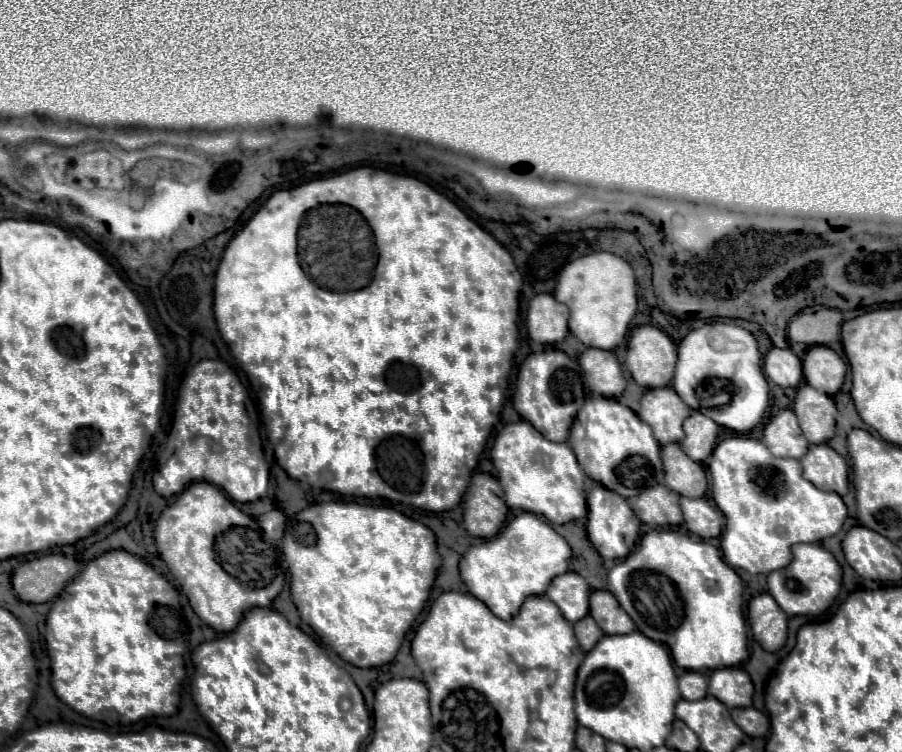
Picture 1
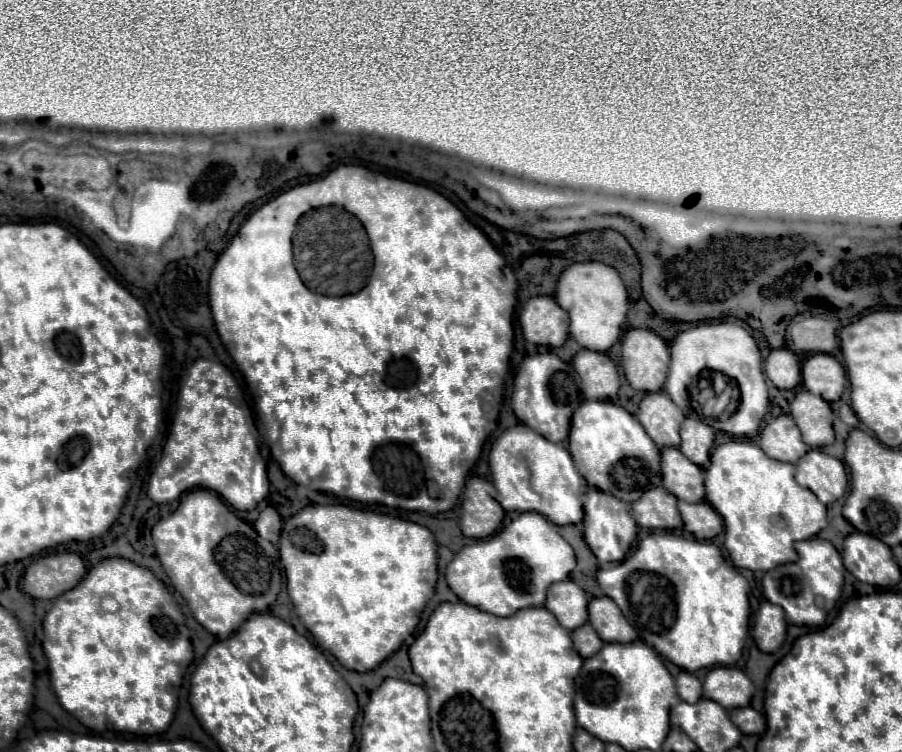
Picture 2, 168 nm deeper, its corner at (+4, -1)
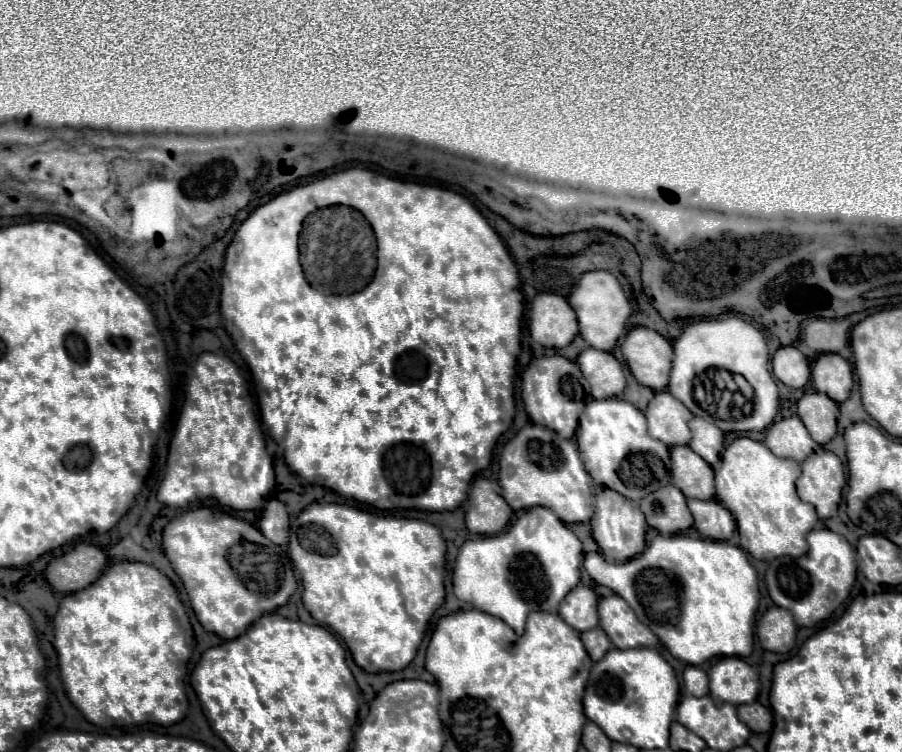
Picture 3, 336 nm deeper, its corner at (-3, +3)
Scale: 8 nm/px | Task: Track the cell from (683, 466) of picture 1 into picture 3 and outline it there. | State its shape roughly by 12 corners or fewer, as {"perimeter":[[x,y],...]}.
{"perimeter":[[687,445],[671,479],[687,499],[713,499],[713,469]]}

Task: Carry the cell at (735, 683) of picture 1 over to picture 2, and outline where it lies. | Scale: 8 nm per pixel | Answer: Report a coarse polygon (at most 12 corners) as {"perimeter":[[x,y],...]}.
{"perimeter":[[714,667],[704,697],[724,709],[748,707],[752,681],[736,667]]}

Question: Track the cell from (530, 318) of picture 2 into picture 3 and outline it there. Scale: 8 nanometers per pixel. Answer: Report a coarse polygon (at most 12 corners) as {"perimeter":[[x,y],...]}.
{"perimeter":[[555,293],[535,297],[531,337],[543,347],[567,347],[577,317]]}

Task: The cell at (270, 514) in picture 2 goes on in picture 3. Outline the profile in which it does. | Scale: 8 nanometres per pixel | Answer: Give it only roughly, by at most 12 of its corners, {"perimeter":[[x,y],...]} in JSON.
{"perimeter":[[280,500],[267,501],[261,533],[277,545],[289,539],[289,513]]}

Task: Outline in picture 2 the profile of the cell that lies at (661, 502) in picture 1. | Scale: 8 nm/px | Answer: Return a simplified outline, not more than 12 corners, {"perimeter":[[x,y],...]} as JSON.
{"perimeter":[[664,487],[632,503],[636,523],[646,529],[682,527],[678,499]]}

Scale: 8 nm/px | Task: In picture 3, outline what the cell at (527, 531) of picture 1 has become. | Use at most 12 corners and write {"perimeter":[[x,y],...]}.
{"perimeter":[[551,509],[465,541],[461,601],[521,635],[557,613],[583,549]]}

